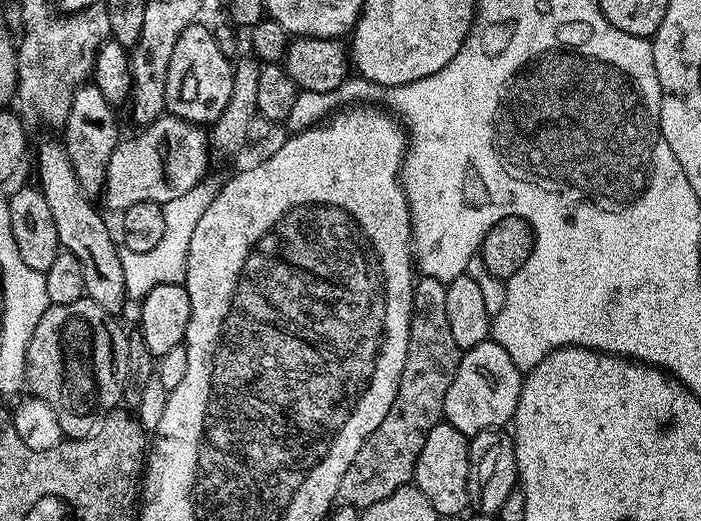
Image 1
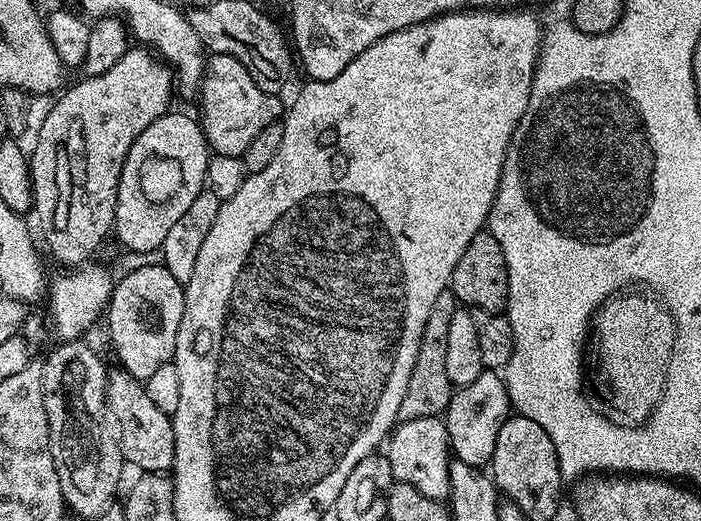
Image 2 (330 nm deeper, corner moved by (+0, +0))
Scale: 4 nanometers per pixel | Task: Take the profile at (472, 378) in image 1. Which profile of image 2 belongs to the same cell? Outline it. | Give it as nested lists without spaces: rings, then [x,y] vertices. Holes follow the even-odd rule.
[[[486,370],[466,386],[456,388],[452,401],[442,419],[448,427],[448,446],[457,460],[466,466],[487,469],[494,458],[494,445],[498,442],[498,430],[508,420],[510,405],[508,387],[504,385],[503,375],[496,370]]]

